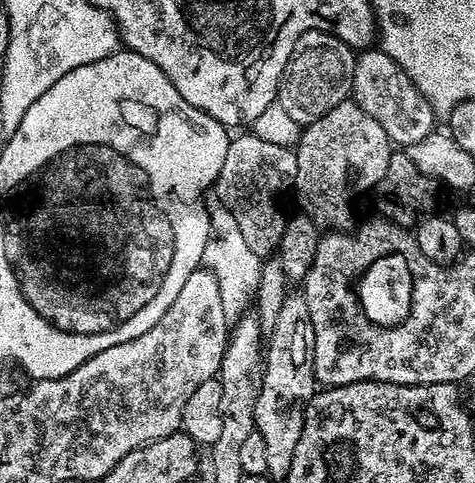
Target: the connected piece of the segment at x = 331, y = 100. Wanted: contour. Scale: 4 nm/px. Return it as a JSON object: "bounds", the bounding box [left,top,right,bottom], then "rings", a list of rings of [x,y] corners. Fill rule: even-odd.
{"bounds":[277,28,355,124],"rings":[[[319,28],[304,32],[304,36],[296,40],[296,48],[292,48],[292,56],[288,56],[288,64],[282,69],[282,78],[278,81],[277,105],[282,106],[284,112],[288,112],[288,116],[300,124],[315,122],[320,116],[332,112],[332,108],[351,97],[354,88],[355,51],[341,42],[337,33],[330,31],[329,34],[328,31],[329,29]]]}

